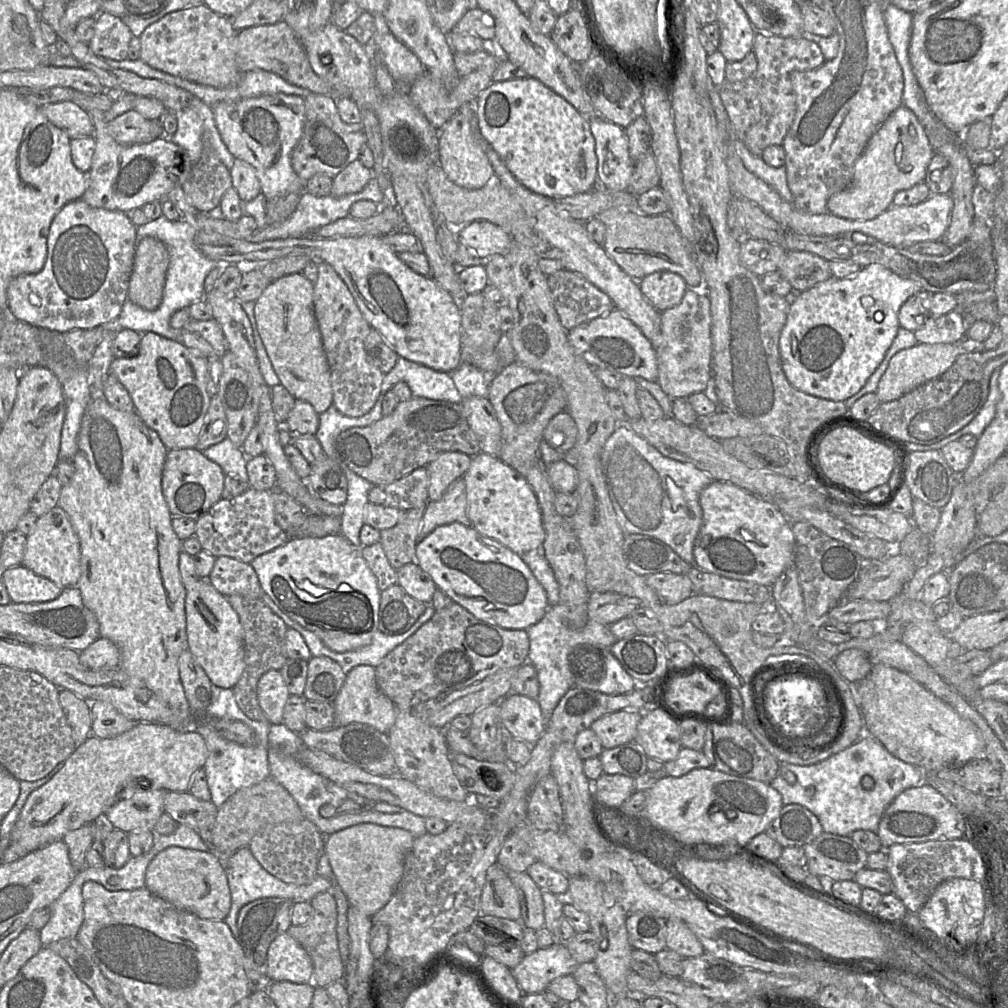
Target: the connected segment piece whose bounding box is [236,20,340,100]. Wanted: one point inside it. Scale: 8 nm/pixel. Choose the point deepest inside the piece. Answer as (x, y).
(276, 48)

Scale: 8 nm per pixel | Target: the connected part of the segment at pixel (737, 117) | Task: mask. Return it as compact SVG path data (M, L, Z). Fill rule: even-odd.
M757 34L753 45L757 57L756 73L743 81L725 80L719 85L719 95L738 140L751 140L761 149L782 145L796 113L796 97L790 81L793 71L820 68L825 57L812 36L781 37Z

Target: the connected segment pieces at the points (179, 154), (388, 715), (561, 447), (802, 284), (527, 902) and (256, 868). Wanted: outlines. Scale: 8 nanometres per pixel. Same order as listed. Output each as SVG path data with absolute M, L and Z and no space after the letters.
M103 111L87 112L94 124L96 148L82 201L94 208L126 213L147 203L162 201L171 190L181 187L190 169L190 159L183 148L167 140L169 136L163 135L146 143L121 145L108 133Z
M358 665L347 673L346 680L333 701L333 706L335 709L335 727L361 723L371 726L380 732L388 733L396 720L396 706L379 689L376 682L375 667L369 665Z
M567 411L556 414L547 424L543 439L559 453L568 453L576 443L577 425Z
M801 250L786 251L778 272L790 282L793 290L799 292L833 277L829 261Z
M505 870L506 874L514 884L520 903L521 916L518 920L521 921L524 927L533 930L538 930L544 926L544 904L542 899L542 890L534 883L526 872L517 872L513 870Z
M241 847L230 855L226 859L224 868L231 894L231 908L224 921L229 926L236 940L238 937L238 913L244 905L262 898L286 898L292 900L294 903L310 902L317 894L328 892L332 886L329 879L319 875L311 883L305 885L285 883L266 871L254 857L249 847Z

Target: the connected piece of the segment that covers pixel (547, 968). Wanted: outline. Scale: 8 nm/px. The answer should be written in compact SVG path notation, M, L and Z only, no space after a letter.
M553 943L546 948L525 954L511 973L523 994L543 993L555 978L572 974L579 964L565 943Z

